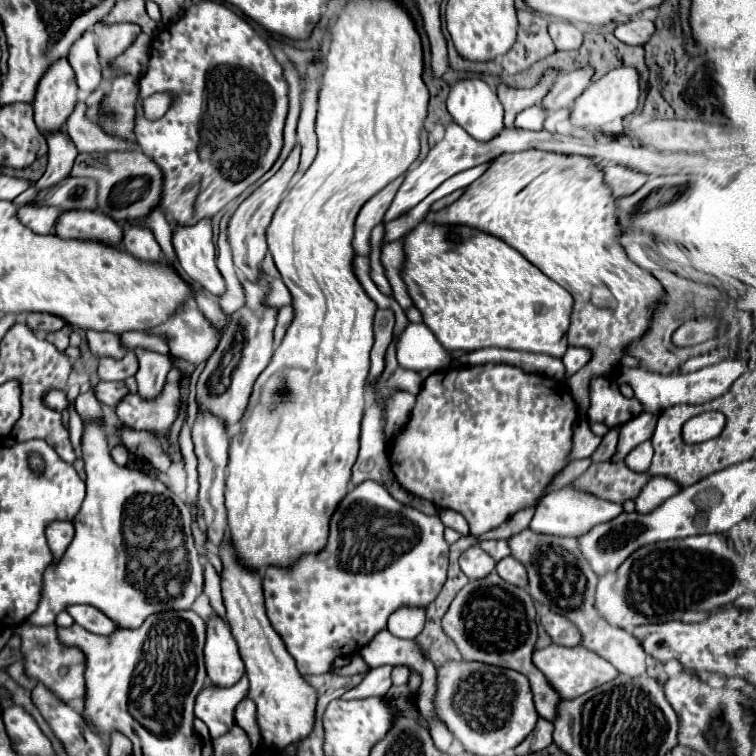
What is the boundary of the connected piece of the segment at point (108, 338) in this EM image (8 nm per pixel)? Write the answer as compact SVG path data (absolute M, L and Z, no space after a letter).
M88 330L86 332L86 340L90 344L90 350L96 354L96 356L112 356L112 358L122 358L128 350L122 346L120 342L120 336L118 334L112 334L112 332L96 332L96 330Z

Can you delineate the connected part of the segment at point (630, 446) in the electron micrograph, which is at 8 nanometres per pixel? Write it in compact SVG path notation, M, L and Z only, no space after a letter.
M640 414L632 420L628 420L626 424L622 424L620 428L620 440L618 440L618 448L616 454L610 458L610 462L624 462L624 458L642 442L650 440L654 434L654 426L656 426L656 414Z

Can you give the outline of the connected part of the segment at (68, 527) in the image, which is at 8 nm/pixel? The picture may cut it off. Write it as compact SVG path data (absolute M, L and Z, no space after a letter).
M64 520L64 522L52 522L48 528L46 528L46 538L48 538L48 544L50 544L50 550L54 554L54 562L64 554L64 550L68 548L68 542L72 540L72 534L74 534L74 526Z

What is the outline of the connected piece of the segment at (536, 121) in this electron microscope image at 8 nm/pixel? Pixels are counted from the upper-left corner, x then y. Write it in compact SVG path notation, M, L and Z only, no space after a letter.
M532 106L532 108L522 110L522 112L516 116L514 128L522 128L522 130L540 130L542 124L544 124L544 118L546 118L546 112L540 110L540 106Z

